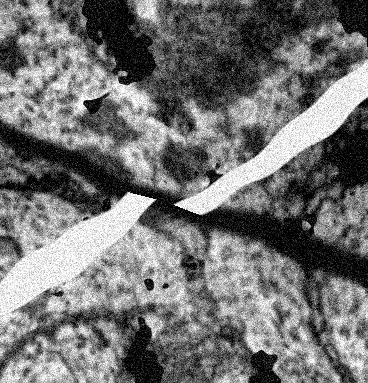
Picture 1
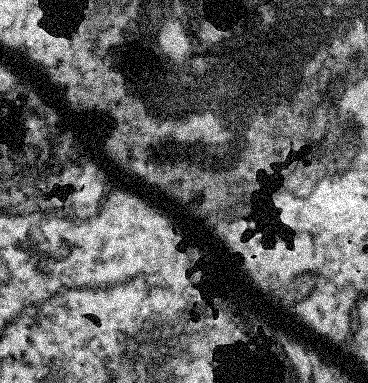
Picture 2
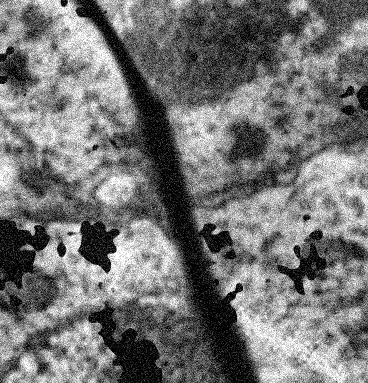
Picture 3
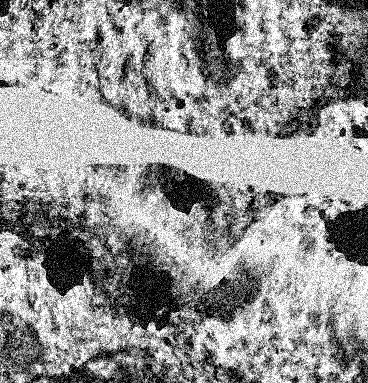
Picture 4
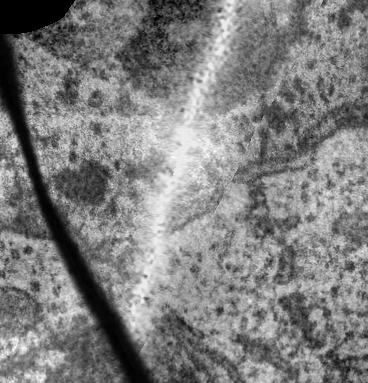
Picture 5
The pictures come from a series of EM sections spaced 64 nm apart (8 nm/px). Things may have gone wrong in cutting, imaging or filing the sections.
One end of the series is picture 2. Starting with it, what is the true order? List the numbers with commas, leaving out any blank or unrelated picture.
2, 1, 3, 5, 4

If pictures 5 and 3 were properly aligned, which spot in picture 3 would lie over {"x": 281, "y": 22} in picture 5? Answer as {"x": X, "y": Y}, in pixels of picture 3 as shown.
{"x": 259, "y": 18}

